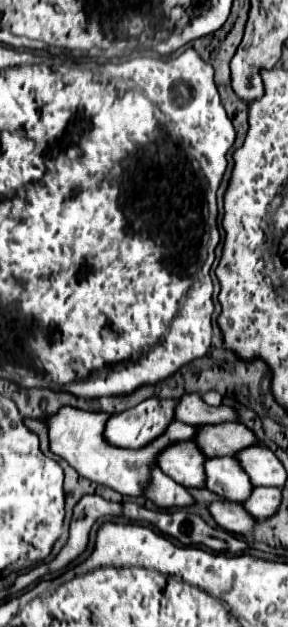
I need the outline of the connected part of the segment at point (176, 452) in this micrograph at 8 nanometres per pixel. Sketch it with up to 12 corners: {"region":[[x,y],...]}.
{"region":[[195,441],[171,445],[159,469],[185,487],[207,487],[207,455]]}

